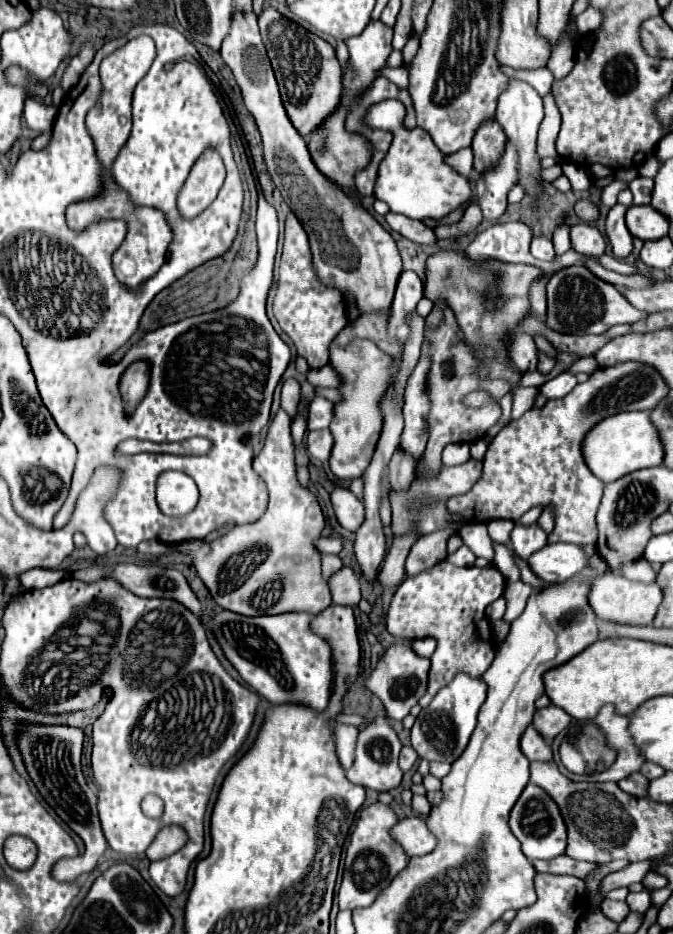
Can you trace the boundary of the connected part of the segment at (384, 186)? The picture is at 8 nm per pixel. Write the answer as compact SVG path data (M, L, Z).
M403 128L393 136L391 148L379 166L375 198L387 202L389 210L395 214L403 214L415 220L439 220L471 198L471 186L465 176L457 174L443 162L443 152L433 146L433 140L429 134L425 134L425 130Z

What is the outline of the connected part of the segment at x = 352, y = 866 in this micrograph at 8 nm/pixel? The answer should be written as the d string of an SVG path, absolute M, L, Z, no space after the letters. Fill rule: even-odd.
M375 802L367 808L363 808L357 826L351 834L351 844L347 848L347 858L345 858L345 872L343 872L343 882L339 888L339 908L341 910L355 910L363 906L371 906L381 890L393 882L393 878L407 866L409 858L401 844L391 840L391 828L399 822L397 814L381 804Z

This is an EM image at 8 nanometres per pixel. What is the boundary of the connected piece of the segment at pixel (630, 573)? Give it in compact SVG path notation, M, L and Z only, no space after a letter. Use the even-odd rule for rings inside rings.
M639 558L637 562L629 562L621 568L621 574L629 580L641 580L641 582L655 582L655 572L649 566L649 562L645 562L645 558Z

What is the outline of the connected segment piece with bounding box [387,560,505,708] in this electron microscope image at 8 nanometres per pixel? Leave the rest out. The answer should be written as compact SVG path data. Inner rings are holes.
M439 562L435 568L431 568L429 572L423 572L419 576L413 578L405 578L403 584L397 588L389 610L387 610L387 630L395 636L395 638L407 638L407 640L415 640L415 638L427 638L433 636L437 638L437 650L431 656L431 670L429 670L429 682L427 682L427 692L423 694L423 698L419 700L419 704L425 708L433 696L451 682L451 678L459 672L465 670L473 676L481 676L493 662L495 658L495 650L493 650L493 638L491 638L491 622L485 618L485 608L495 602L499 596L503 596L505 590L505 578L503 574L495 568L495 566L487 566L487 568L457 568L449 562Z

